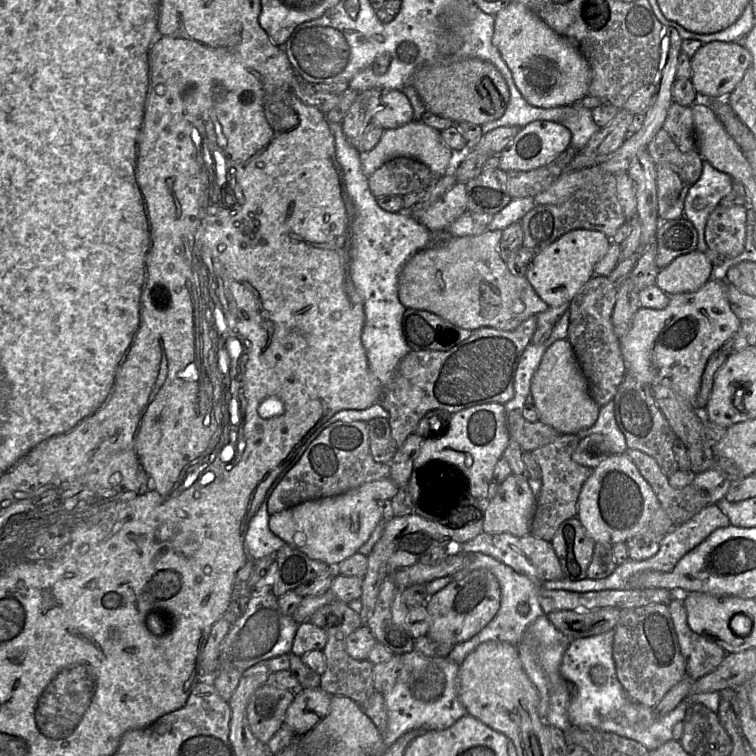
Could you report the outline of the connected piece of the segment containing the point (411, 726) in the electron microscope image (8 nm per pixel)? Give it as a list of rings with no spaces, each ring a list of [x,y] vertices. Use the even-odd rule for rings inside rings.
[[[414,649],[400,657],[401,669],[393,688],[382,694],[387,708],[387,727],[382,738],[385,745],[392,745],[400,736],[410,730],[442,730],[450,727],[462,716],[468,715],[459,698],[459,665],[447,657],[429,657]],[[426,668],[439,668],[444,673],[445,685],[441,695],[433,701],[416,699],[410,690],[411,674],[422,673]]]

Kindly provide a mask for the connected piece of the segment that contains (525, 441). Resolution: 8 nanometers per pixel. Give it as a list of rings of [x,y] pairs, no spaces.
[[[521,410],[508,412],[506,421],[510,438],[515,440],[524,452],[532,452],[554,441],[560,435],[554,428],[541,421],[527,421]]]

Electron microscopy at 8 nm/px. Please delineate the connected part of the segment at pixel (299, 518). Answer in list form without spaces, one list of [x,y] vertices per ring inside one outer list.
[[[390,478],[373,481],[337,496],[306,501],[273,514],[269,518],[268,526],[287,545],[311,559],[335,568],[358,552],[369,539],[376,526],[383,521],[379,502],[391,500],[398,490],[399,487]]]

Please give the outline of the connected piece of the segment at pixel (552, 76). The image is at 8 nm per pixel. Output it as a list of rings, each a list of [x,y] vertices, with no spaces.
[[[510,2],[494,16],[492,44],[511,71],[521,96],[531,106],[568,106],[587,95],[591,72],[578,45],[572,39],[556,34],[525,5]]]

